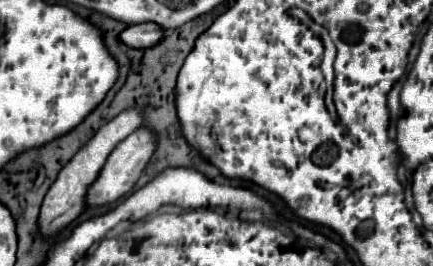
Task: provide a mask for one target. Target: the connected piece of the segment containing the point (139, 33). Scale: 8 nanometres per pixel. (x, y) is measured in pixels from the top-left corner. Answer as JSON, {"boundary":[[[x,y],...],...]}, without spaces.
{"boundary":[[[141,23],[141,25],[129,25],[121,35],[121,43],[133,49],[143,49],[147,45],[155,45],[159,37],[163,37],[163,29],[159,29],[155,23]]]}

